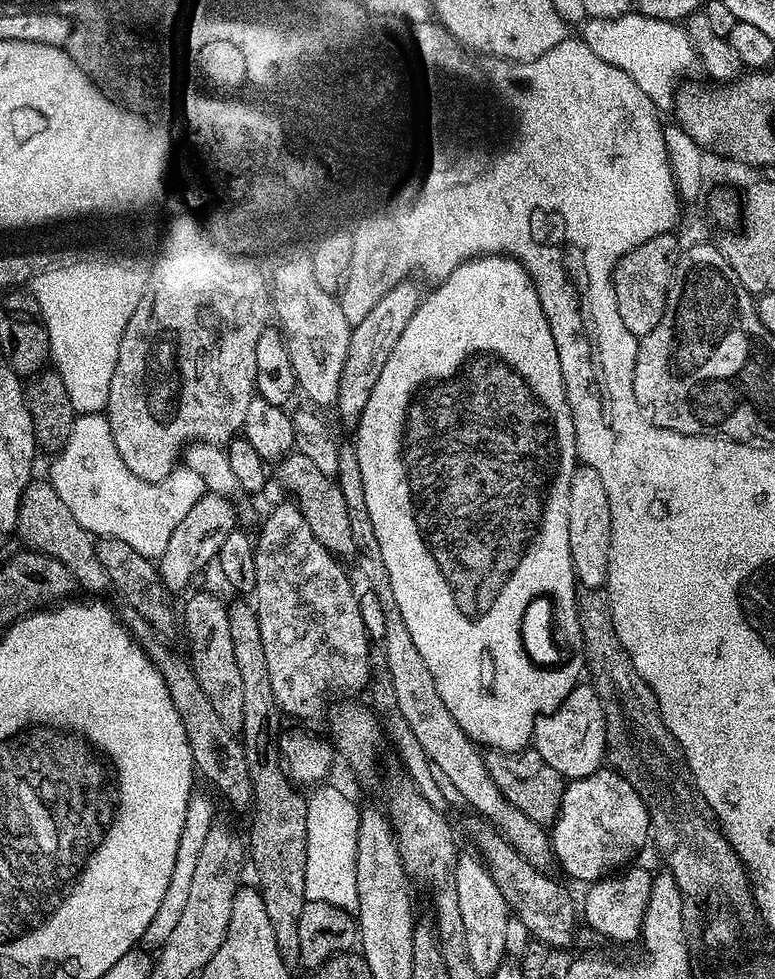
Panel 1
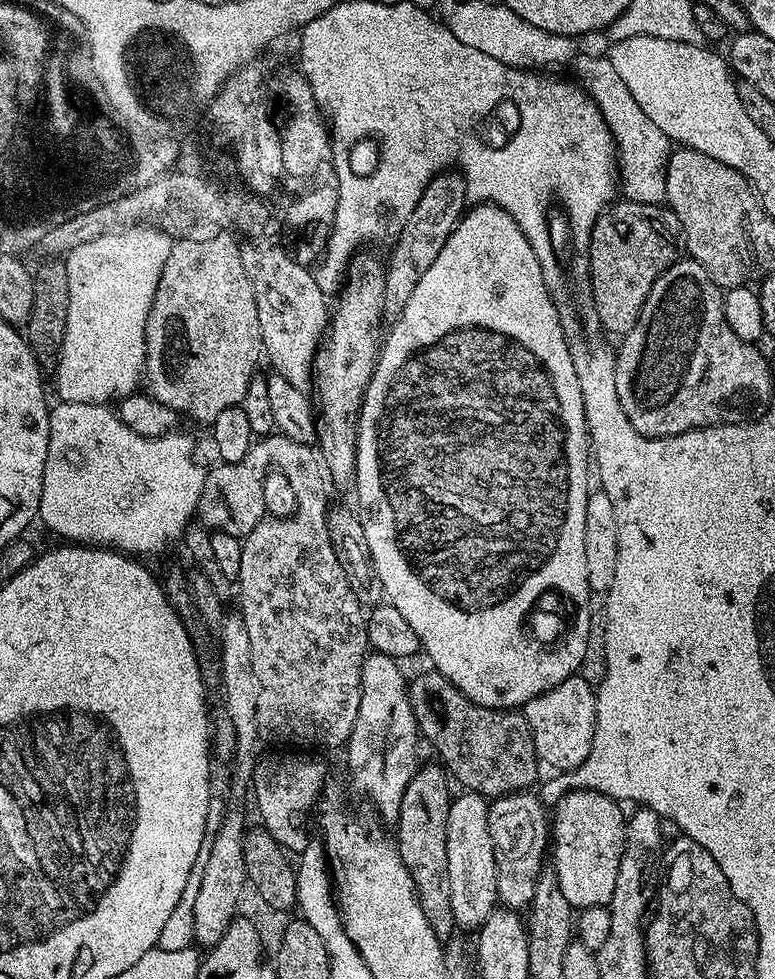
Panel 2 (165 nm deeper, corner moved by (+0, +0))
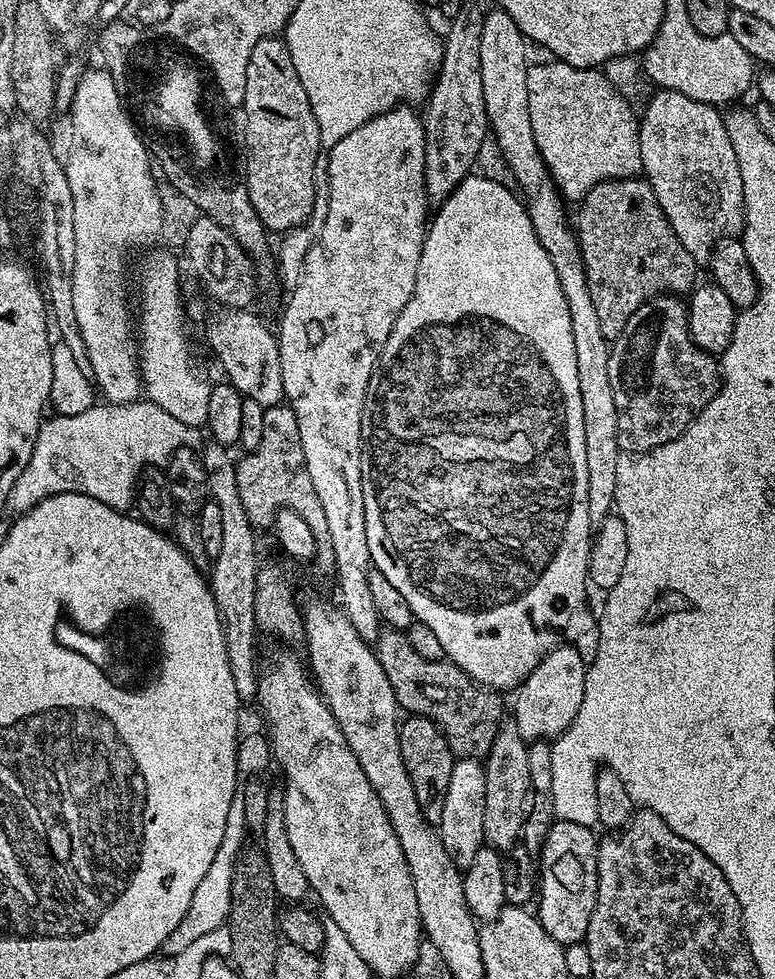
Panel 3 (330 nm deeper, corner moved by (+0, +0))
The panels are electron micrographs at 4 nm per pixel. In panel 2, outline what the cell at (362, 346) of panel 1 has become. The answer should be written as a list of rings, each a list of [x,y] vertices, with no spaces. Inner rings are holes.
[[[444,170],[436,175],[426,186],[422,198],[418,198],[418,206],[414,206],[414,214],[402,226],[400,235],[391,245],[392,253],[386,256],[384,270],[384,315],[395,318],[402,314],[406,302],[410,302],[410,294],[414,294],[414,286],[418,286],[422,274],[430,270],[434,258],[442,254],[442,246],[450,238],[450,234],[460,222],[466,211],[468,191],[464,185],[464,177],[456,170]]]

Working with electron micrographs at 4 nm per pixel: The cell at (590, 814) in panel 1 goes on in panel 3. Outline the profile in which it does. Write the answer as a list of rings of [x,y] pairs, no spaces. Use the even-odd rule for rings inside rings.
[[[557,820],[538,853],[538,915],[540,925],[565,946],[579,944],[590,926],[590,914],[598,894],[598,836],[578,822]]]

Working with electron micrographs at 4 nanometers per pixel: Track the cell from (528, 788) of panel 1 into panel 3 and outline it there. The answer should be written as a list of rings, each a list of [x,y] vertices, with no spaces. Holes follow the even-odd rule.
[[[385,627],[380,633],[380,639],[374,645],[374,651],[382,670],[386,670],[386,678],[390,678],[390,686],[396,695],[397,705],[405,708],[405,713],[414,716],[425,716],[440,727],[446,742],[450,746],[453,757],[484,758],[491,750],[491,744],[498,734],[502,721],[506,716],[506,704],[500,701],[499,691],[486,688],[476,683],[462,669],[447,659],[430,662],[430,658],[422,658],[422,654],[414,654],[407,635],[401,629]]]

